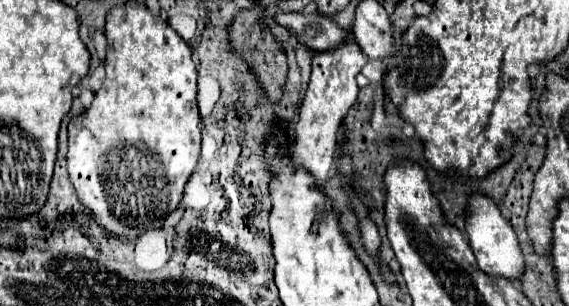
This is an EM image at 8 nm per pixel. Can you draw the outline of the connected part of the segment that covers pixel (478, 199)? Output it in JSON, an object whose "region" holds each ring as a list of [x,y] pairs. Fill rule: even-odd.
{"region":[[[474,195],[470,199],[468,219],[466,219],[466,233],[468,233],[468,239],[470,239],[470,247],[474,249],[476,261],[486,275],[506,277],[510,281],[520,279],[524,275],[524,255],[520,251],[518,237],[516,237],[512,225],[502,217],[500,209],[488,197]]]}

